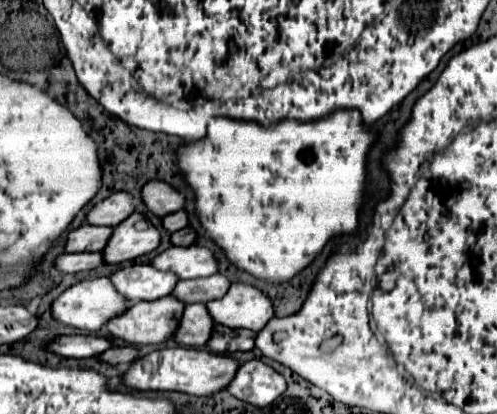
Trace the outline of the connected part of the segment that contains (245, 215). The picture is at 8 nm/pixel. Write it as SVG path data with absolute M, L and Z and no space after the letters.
M357 111L333 113L317 125L281 121L269 129L257 123L213 119L207 131L205 139L191 141L177 151L179 169L197 195L199 219L207 235L243 271L265 281L287 281L305 269L333 235L357 229L357 215L365 201L365 159L375 141L371 131L361 129Z

